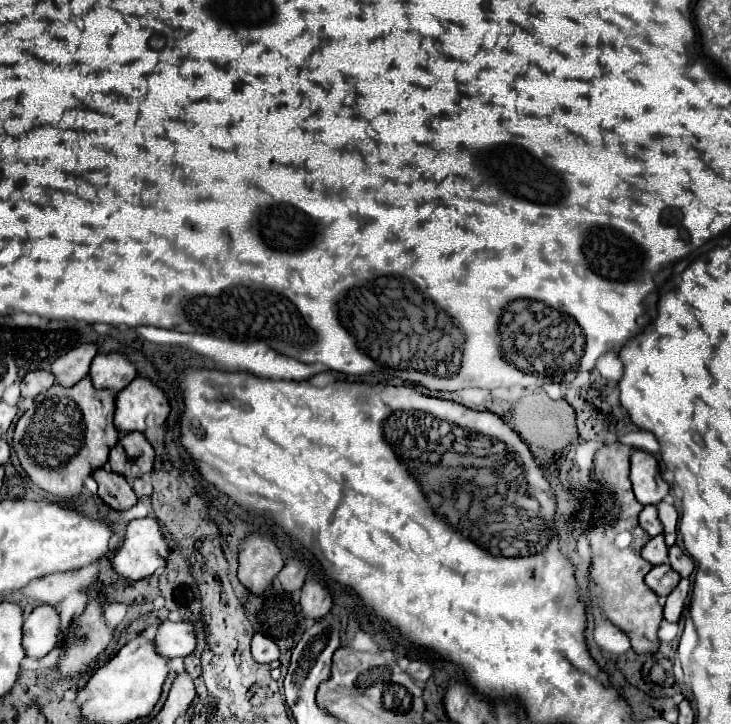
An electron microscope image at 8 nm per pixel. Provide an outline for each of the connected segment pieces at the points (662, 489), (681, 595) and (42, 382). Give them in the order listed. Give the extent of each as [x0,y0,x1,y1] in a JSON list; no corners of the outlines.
[[630,450,670,506],[664,578,690,622],[20,370,54,398]]

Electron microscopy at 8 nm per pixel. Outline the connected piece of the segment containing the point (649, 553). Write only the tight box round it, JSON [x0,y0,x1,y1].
[642,534,668,564]

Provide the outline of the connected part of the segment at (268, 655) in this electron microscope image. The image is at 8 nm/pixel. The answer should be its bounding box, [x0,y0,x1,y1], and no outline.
[252,634,280,664]

